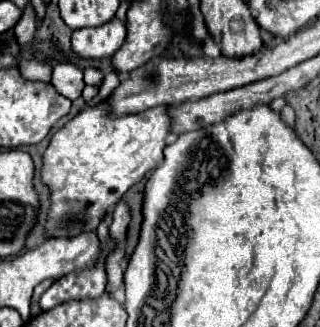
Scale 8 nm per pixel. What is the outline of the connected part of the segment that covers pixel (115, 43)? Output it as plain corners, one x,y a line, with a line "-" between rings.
113,19
101,27
77,29
71,35
73,53
83,59
103,59
113,57
123,45
127,29
119,19

